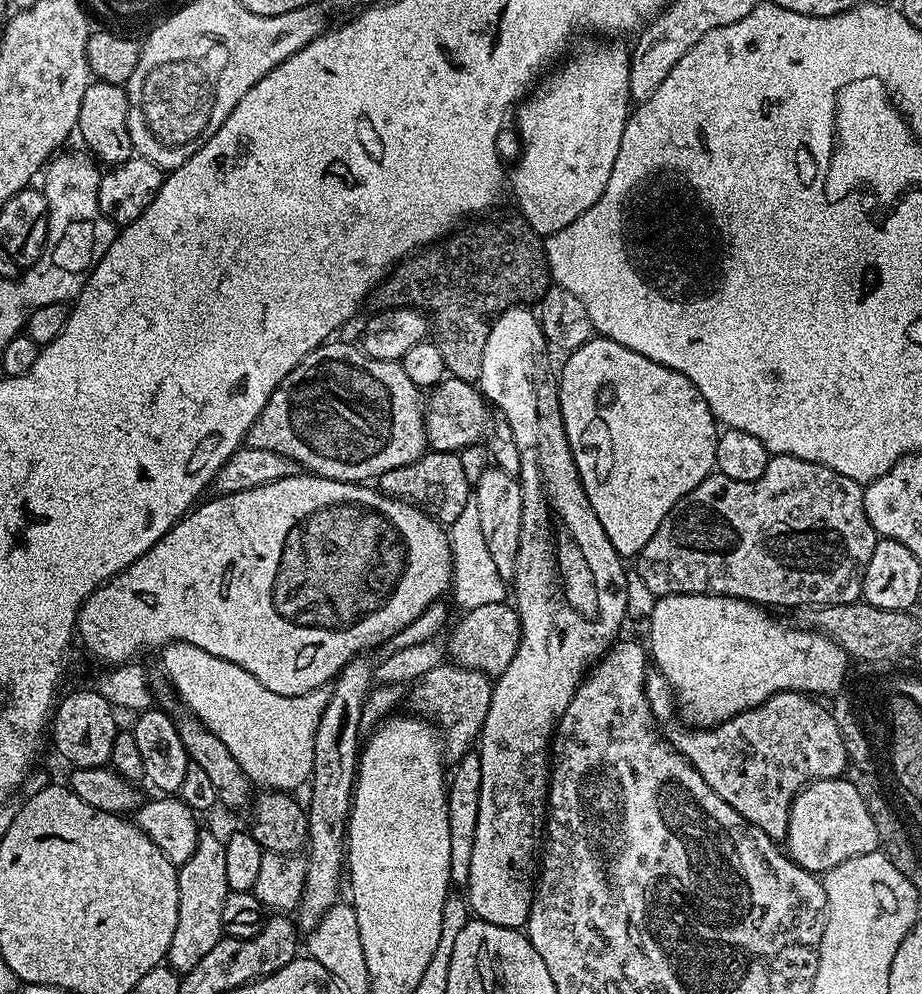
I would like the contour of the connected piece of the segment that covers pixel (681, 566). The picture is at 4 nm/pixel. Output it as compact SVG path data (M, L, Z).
M773 455L768 461L762 478L754 482L738 482L734 478L726 478L721 472L713 471L712 475L690 494L686 494L666 514L662 526L654 530L654 538L646 542L639 556L635 557L635 575L646 582L646 590L653 592L658 598L662 596L677 596L680 592L702 592L718 596L733 596L735 600L751 600L761 606L773 604L776 608L800 608L805 606L823 606L826 604L854 604L861 599L864 590L864 571L866 562L870 562L870 554L874 554L877 542L874 526L870 526L870 518L866 518L864 509L864 488L857 482L830 470L825 464L815 464L797 456Z

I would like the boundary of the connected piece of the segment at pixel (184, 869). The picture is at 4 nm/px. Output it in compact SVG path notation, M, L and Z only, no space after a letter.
M201 831L196 838L194 854L178 868L178 926L174 926L174 938L170 938L168 967L181 974L194 970L194 966L218 946L225 935L222 908L228 894L224 840L212 832Z

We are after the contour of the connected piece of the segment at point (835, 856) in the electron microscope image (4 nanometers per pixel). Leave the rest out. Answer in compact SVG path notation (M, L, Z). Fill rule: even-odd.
M847 778L813 780L792 799L786 852L799 868L823 874L850 858L877 851L878 845L878 831L867 803Z

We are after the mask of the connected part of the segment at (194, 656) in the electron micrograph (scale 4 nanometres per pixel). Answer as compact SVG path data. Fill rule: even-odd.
M173 640L164 645L164 672L170 683L176 687L180 700L187 711L202 721L218 738L222 738L226 750L234 754L238 766L247 774L253 785L263 786L268 790L291 793L292 788L300 788L309 783L314 762L315 734L318 732L319 719L326 710L331 698L331 687L315 688L306 694L283 696L274 694L274 690L266 690L254 674L242 670L242 666L234 666L234 662L226 662L226 658L218 658L206 650L181 640Z

